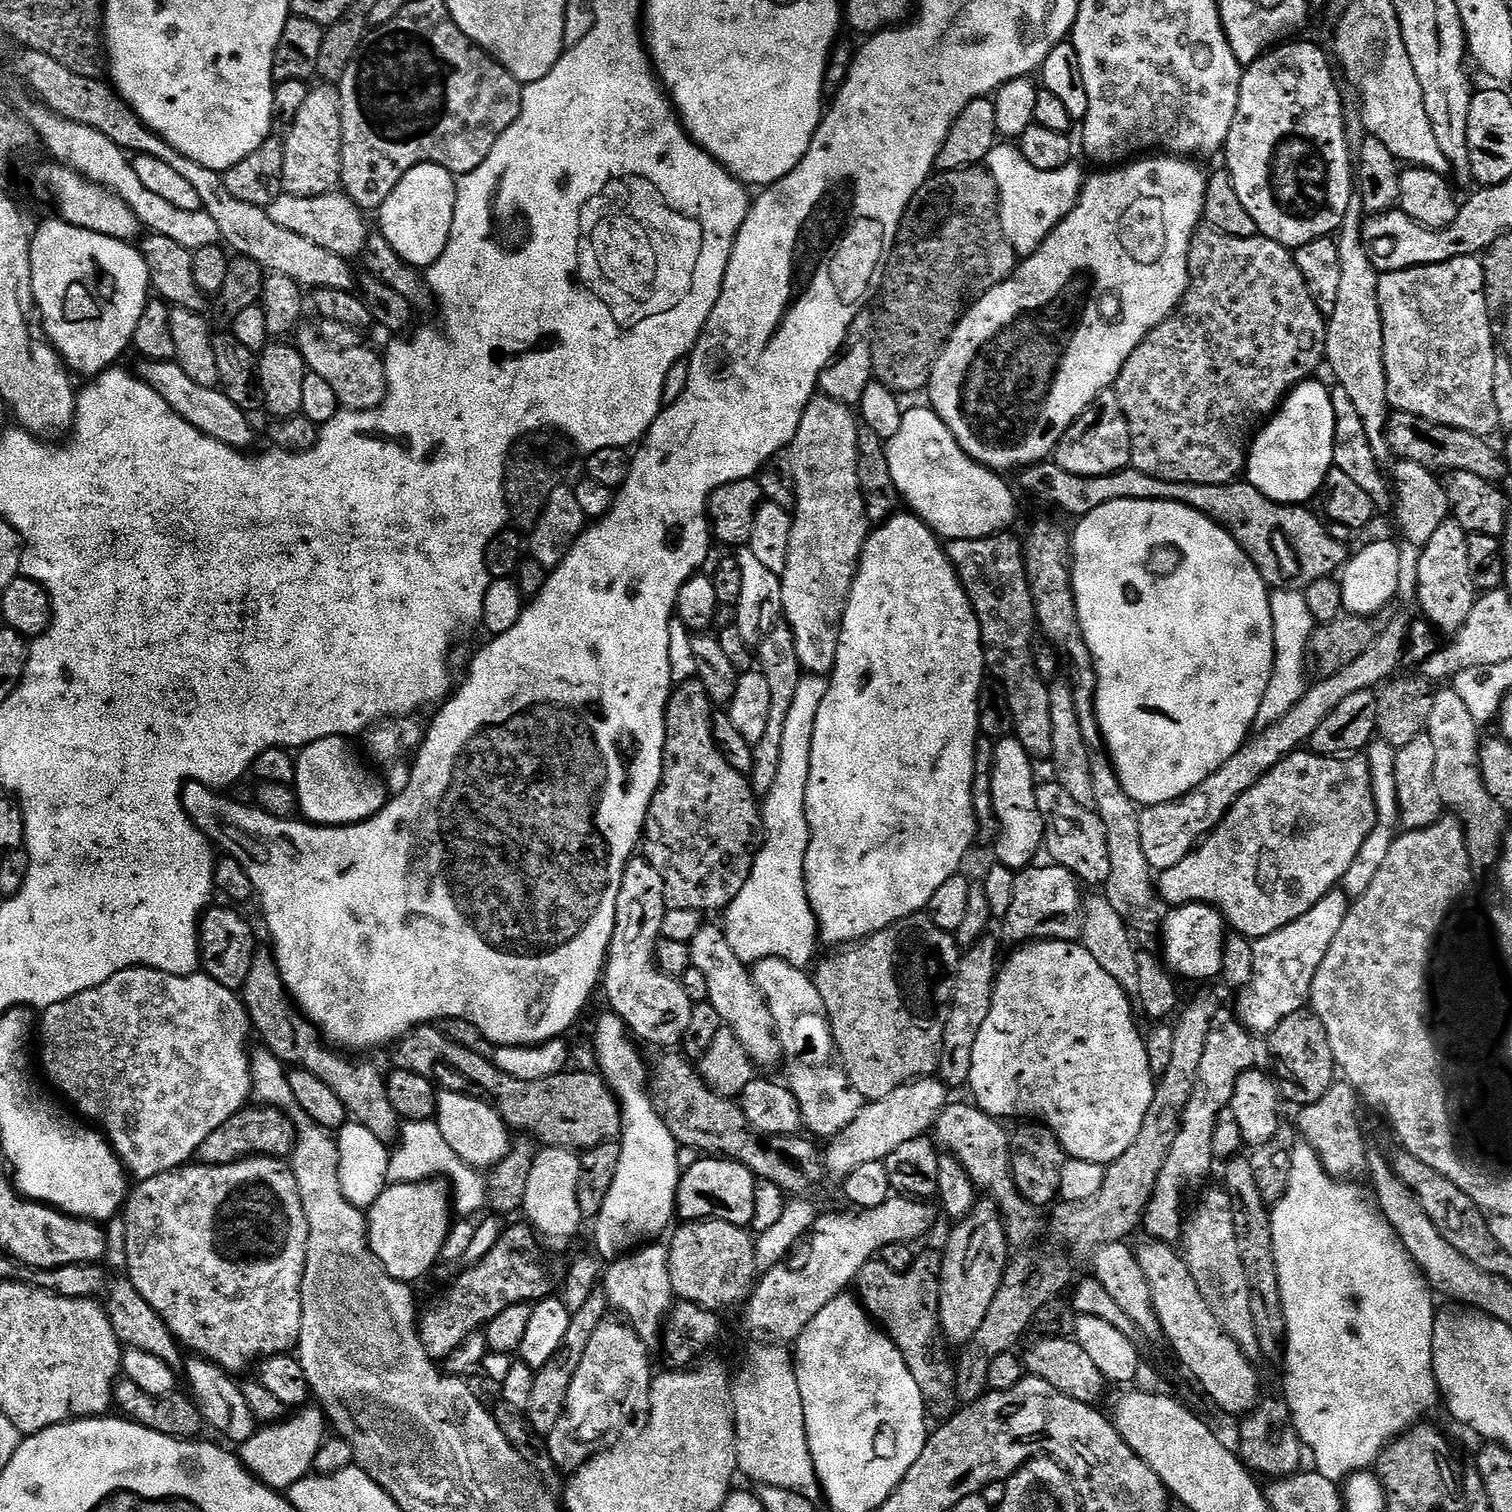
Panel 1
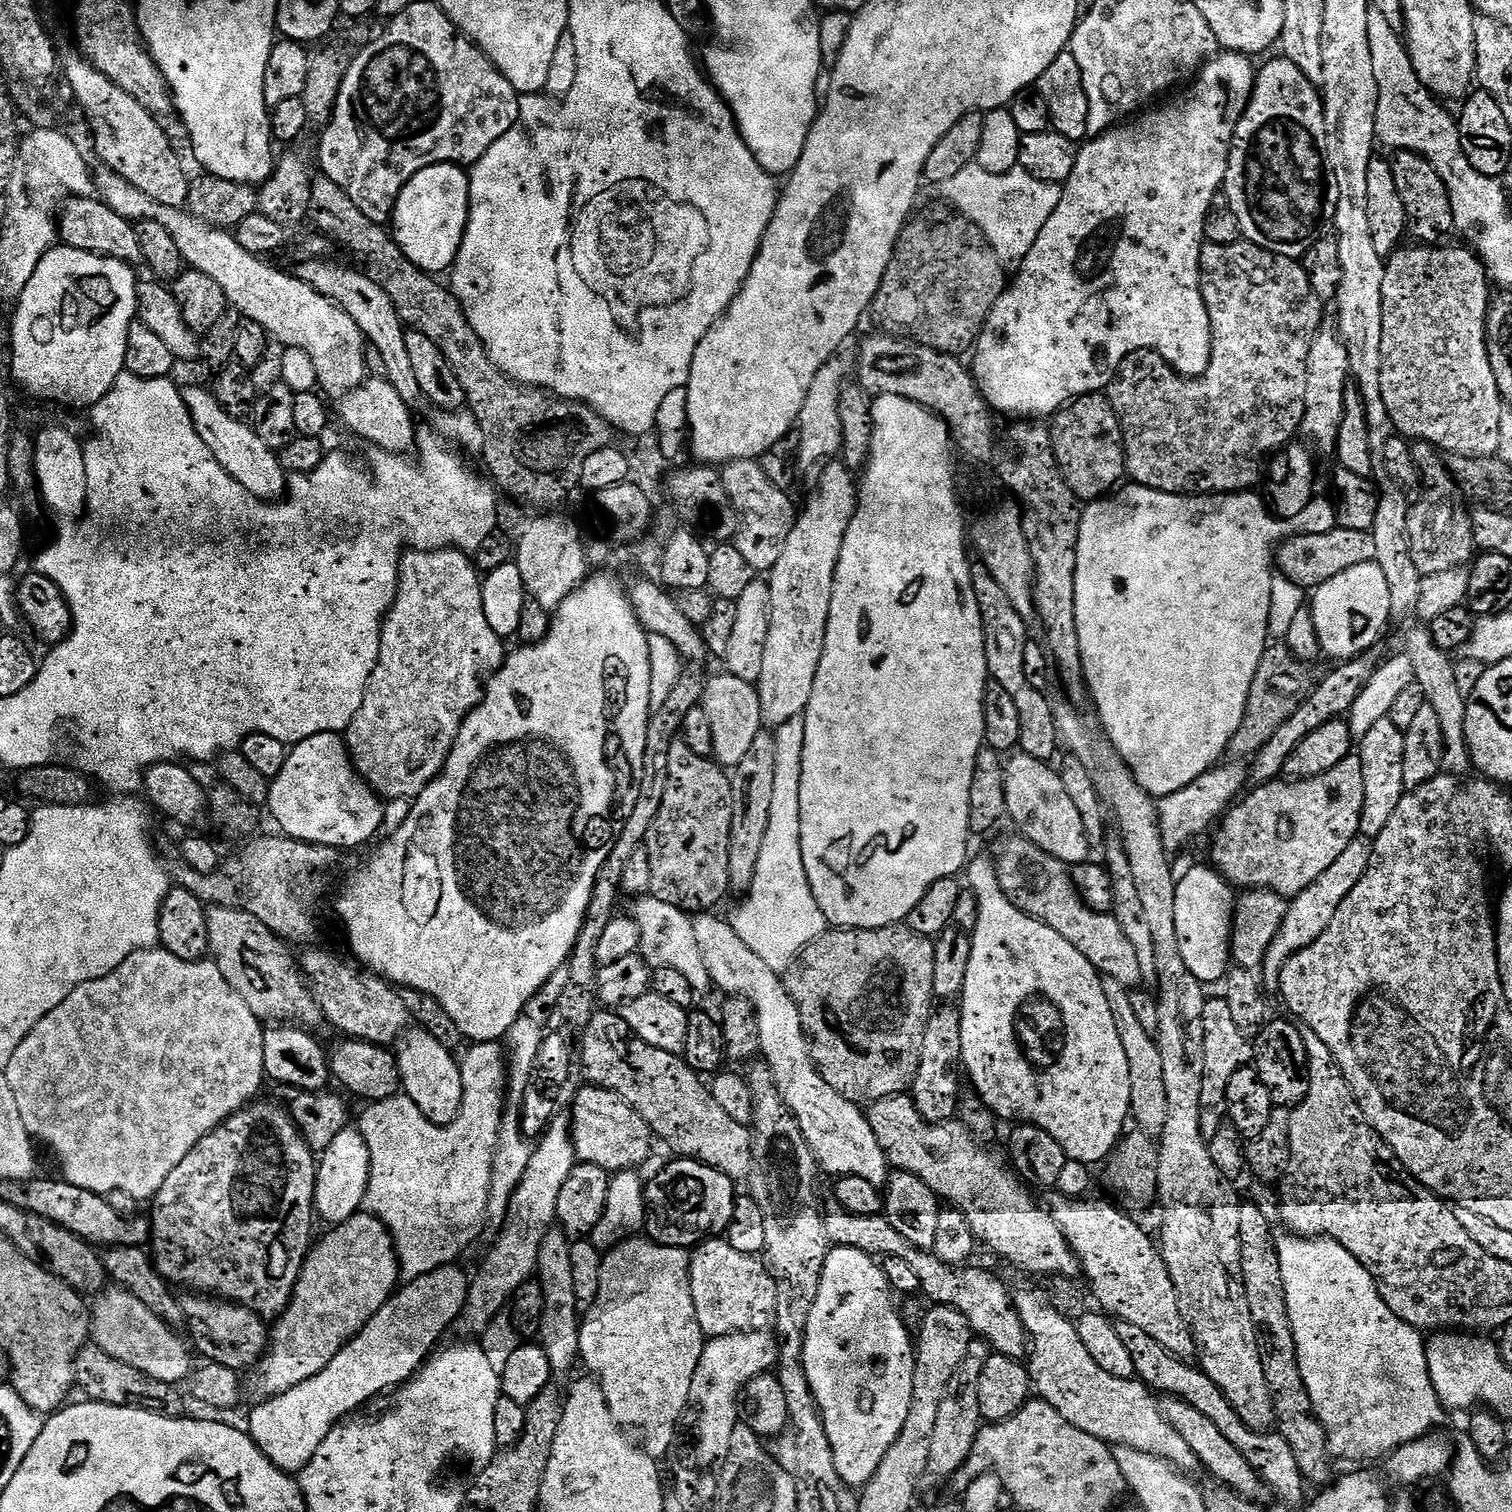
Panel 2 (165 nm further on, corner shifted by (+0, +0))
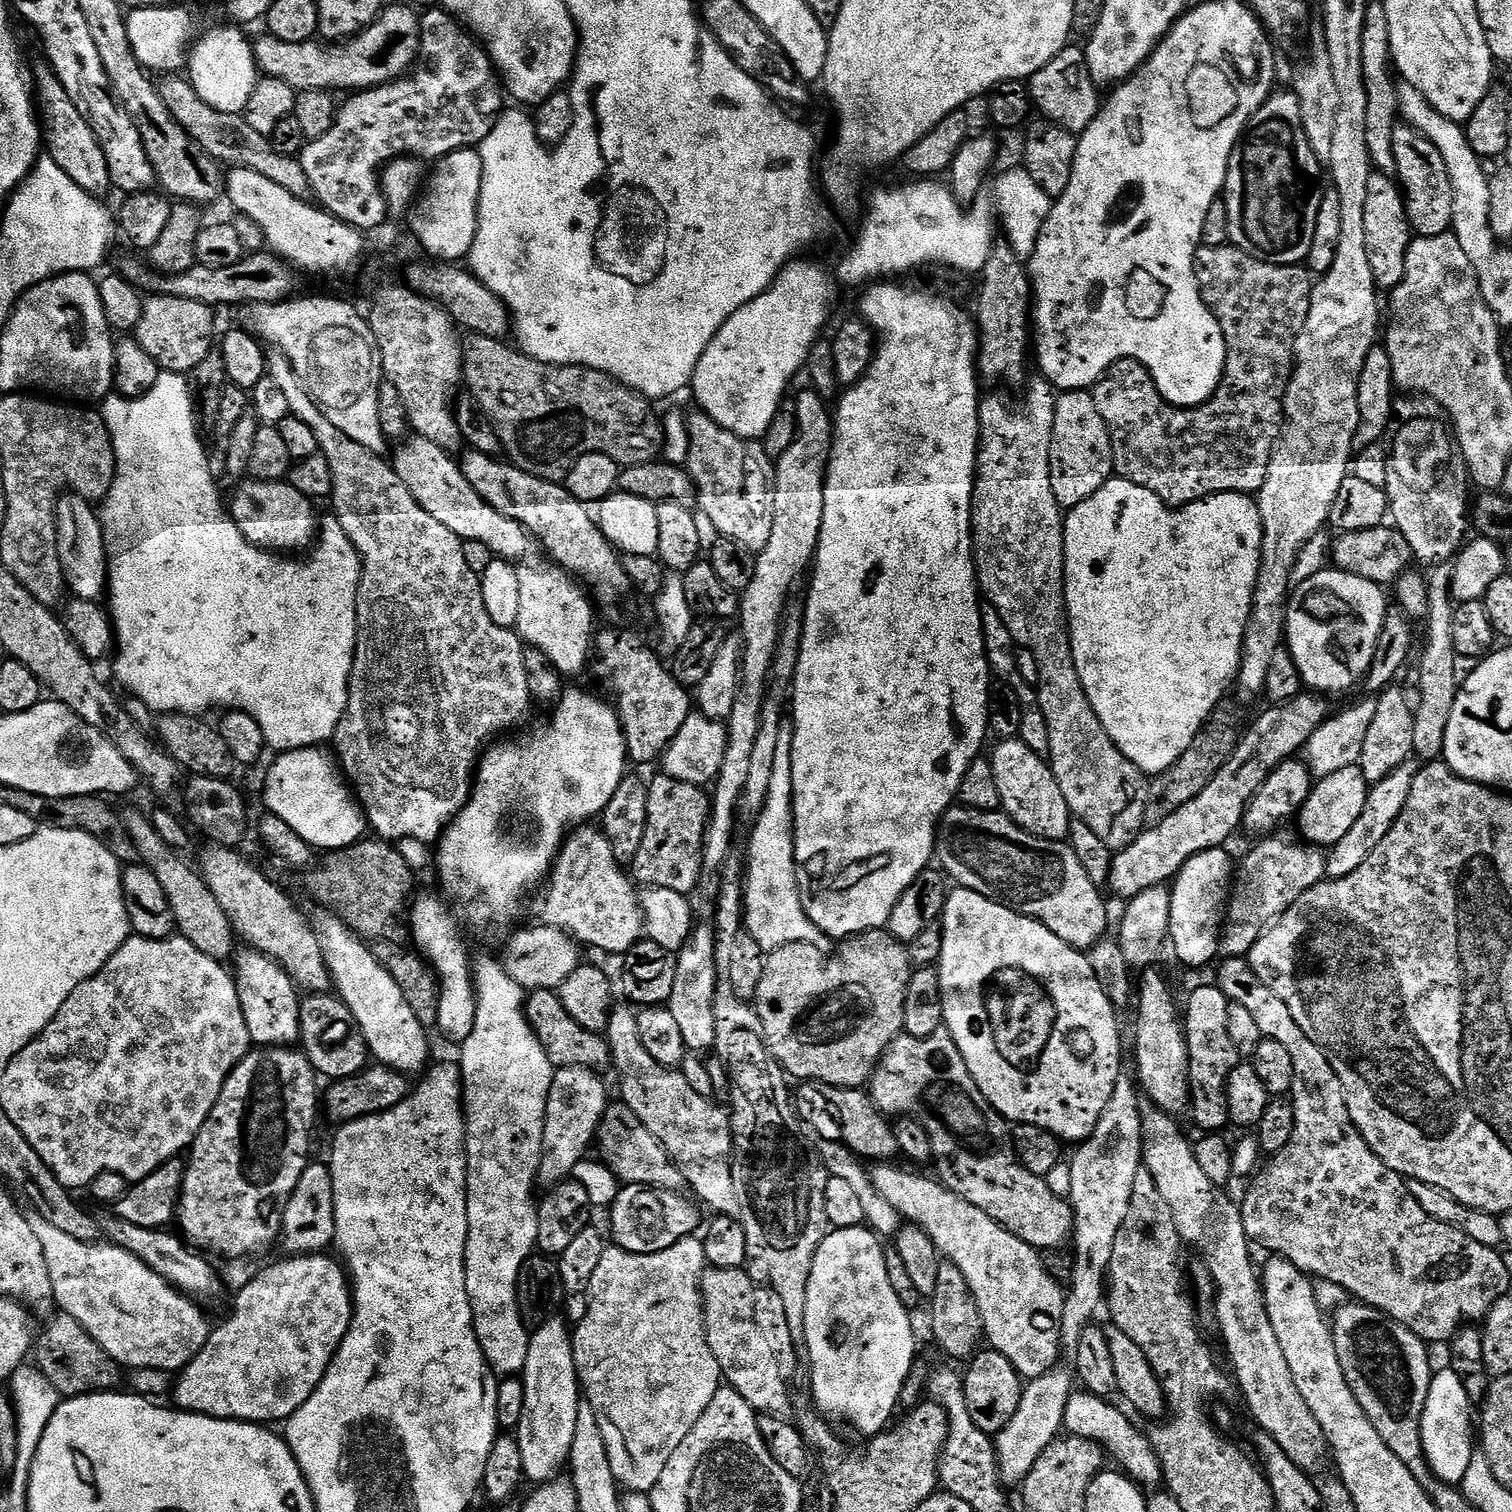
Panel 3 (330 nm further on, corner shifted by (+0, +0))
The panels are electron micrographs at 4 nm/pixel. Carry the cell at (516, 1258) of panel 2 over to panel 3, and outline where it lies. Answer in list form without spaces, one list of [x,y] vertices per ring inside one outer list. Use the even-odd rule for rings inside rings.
[[[584,1067],[559,1068],[555,1071],[546,1102],[543,1122],[542,1154],[539,1158],[537,1181],[546,1188],[555,1187],[569,1179],[587,1148],[599,1131],[600,1122],[609,1105],[608,1094],[601,1075]]]

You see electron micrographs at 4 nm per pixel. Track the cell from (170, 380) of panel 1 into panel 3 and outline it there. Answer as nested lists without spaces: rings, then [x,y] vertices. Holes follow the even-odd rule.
[[[248,478],[244,485],[236,492],[236,498],[230,502],[230,515],[242,530],[242,534],[251,544],[257,544],[259,548],[269,549],[277,554],[296,554],[299,548],[307,549],[315,541],[318,535],[318,515],[312,509],[313,501],[299,493],[290,483],[279,480],[258,480]]]

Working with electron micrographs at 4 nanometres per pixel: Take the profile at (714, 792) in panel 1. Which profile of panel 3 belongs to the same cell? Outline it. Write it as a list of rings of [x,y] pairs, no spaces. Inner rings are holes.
[[[657,774],[647,787],[648,825],[630,867],[631,879],[640,886],[674,890],[688,896],[697,891],[704,872],[704,835],[710,815],[709,793],[699,784],[678,782],[663,774]]]

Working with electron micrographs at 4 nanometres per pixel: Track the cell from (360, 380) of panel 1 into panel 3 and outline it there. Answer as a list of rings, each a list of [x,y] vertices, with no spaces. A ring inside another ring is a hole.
[[[417,434],[409,435],[400,445],[396,460],[394,459],[396,473],[398,478],[402,478],[410,494],[414,494],[422,510],[426,510],[426,514],[438,518],[438,522],[442,522],[446,530],[454,530],[454,534],[458,534],[461,540],[482,542],[482,546],[491,550],[493,557],[509,562],[520,562],[527,557],[524,556],[528,552],[528,543],[530,544],[527,530],[518,522],[498,514],[494,506],[487,504],[476,493],[474,486],[466,482],[459,463],[455,459],[451,460],[453,457],[447,451]]]

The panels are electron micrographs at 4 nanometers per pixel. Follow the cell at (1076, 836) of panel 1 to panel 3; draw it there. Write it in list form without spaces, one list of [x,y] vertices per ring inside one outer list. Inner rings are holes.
[[[1019,738],[1002,740],[990,753],[994,782],[998,782],[1000,808],[1019,828],[1043,840],[1067,841],[1072,828],[1073,814],[1062,798],[1062,786],[1052,773],[1051,763],[1045,757],[1034,754]]]

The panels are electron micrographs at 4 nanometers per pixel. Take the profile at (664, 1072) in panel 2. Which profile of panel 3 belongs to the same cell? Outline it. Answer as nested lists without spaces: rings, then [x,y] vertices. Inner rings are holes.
[[[550,989],[533,991],[527,997],[526,1011],[530,1027],[533,1028],[538,1042],[545,1050],[546,1058],[556,1070],[568,1067],[584,1067],[600,1074],[604,1072],[604,1067],[607,1069],[611,1065],[612,1051],[608,1049],[607,1039],[603,1035],[578,1026],[570,1018],[570,1014],[566,1014],[559,995],[555,991]]]

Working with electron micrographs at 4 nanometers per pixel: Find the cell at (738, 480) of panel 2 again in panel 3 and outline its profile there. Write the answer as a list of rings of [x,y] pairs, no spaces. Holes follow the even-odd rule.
[[[703,411],[688,412],[688,459],[686,471],[692,477],[694,485],[694,496],[700,500],[700,508],[704,516],[720,531],[719,535],[725,540],[731,540],[739,544],[741,548],[752,554],[758,554],[770,540],[770,526],[774,526],[772,517],[772,484],[770,483],[770,472],[764,469],[765,461],[762,452],[751,440],[744,440],[733,432],[720,428]]]

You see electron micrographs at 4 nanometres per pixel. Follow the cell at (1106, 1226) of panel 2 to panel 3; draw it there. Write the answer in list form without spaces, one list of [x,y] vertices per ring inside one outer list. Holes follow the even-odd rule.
[[[939,1028],[925,1040],[907,1034],[899,1036],[876,1067],[876,1073],[870,1081],[870,1095],[872,1103],[883,1115],[889,1118],[911,1118],[923,1126],[932,1147],[932,1160],[937,1172],[935,1175],[944,1187],[966,1198],[970,1206],[978,1206],[982,1214],[990,1214],[994,1222],[1037,1250],[1060,1250],[1065,1247],[1064,1240],[1073,1239],[1071,1203],[1065,1197],[1054,1194],[1045,1177],[1030,1174],[1030,1170],[1020,1165],[1012,1149],[1009,1121],[981,1094],[947,1028]]]

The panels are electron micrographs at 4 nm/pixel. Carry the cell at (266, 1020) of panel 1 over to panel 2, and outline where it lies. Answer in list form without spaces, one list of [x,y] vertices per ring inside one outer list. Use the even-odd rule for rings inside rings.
[[[215,906],[207,909],[208,913],[208,951],[211,959],[222,970],[222,978],[230,982],[230,986],[250,1006],[252,1013],[261,1022],[271,1022],[276,1026],[295,1026],[305,1030],[325,1027],[326,1021],[318,1002],[312,997],[312,989],[308,987],[308,981],[304,979],[298,960],[292,957],[292,952],[287,943],[275,936],[271,930],[254,914],[246,914],[237,908],[218,908]]]

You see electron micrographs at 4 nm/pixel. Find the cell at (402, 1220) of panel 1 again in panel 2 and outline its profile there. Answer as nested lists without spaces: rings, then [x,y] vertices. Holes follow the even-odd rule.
[[[361,1210],[346,1222],[335,1225],[321,1238],[320,1245],[318,1244],[319,1240],[304,1261],[304,1269],[300,1271],[300,1277],[292,1291],[292,1301],[271,1325],[270,1343],[264,1359],[247,1377],[247,1391],[249,1388],[260,1400],[286,1394],[286,1390],[302,1386],[302,1382],[314,1378],[314,1374],[322,1374],[322,1370],[326,1370],[326,1366],[334,1362],[334,1354],[338,1354],[338,1350],[342,1350],[364,1329],[366,1322],[370,1322],[370,1318],[378,1314],[378,1310],[382,1310],[389,1296],[397,1291],[401,1283],[400,1261],[396,1258],[396,1247],[392,1245],[388,1228],[367,1210]]]

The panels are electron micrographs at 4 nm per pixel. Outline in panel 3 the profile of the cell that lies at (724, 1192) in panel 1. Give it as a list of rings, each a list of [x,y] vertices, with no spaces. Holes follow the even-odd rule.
[[[641,1184],[623,1185],[607,1213],[608,1224],[612,1227],[611,1243],[630,1254],[658,1254],[662,1250],[670,1250],[670,1246],[680,1240],[695,1237],[701,1231],[701,1209],[691,1208],[680,1199],[684,1198],[665,1192],[662,1188],[643,1188]]]

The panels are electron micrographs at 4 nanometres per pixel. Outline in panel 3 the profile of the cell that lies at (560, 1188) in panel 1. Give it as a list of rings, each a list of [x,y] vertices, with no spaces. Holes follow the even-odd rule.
[[[557,1314],[548,1320],[544,1324],[541,1324],[539,1328],[535,1329],[528,1337],[528,1349],[526,1350],[526,1366],[522,1373],[522,1381],[525,1388],[525,1401],[522,1402],[522,1414],[520,1424],[514,1429],[514,1435],[518,1442],[518,1450],[522,1450],[522,1470],[525,1477],[529,1481],[533,1480],[533,1485],[539,1486],[549,1480],[557,1479],[559,1468],[563,1469],[568,1462],[568,1455],[572,1449],[572,1442],[574,1440],[574,1430],[576,1429],[578,1422],[578,1410],[582,1403],[582,1389],[580,1386],[580,1380],[576,1376],[576,1363],[574,1362],[574,1350],[572,1349],[572,1332],[570,1331],[570,1324],[563,1320],[563,1315]]]

